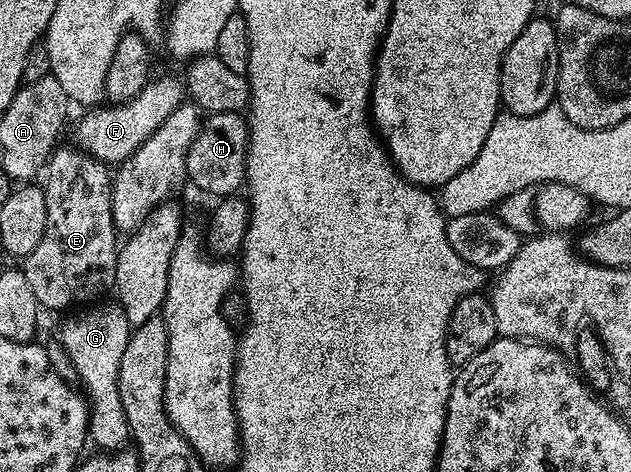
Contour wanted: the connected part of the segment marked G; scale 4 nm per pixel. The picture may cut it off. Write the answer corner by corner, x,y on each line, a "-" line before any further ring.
114,301
102,304
94,303
73,312
76,314
65,321
58,337
73,363
75,376
78,375
85,389
90,408
89,438
100,446
97,448
115,451
121,450
130,437
127,417
120,402
118,379
120,360
124,357
132,328
122,306

